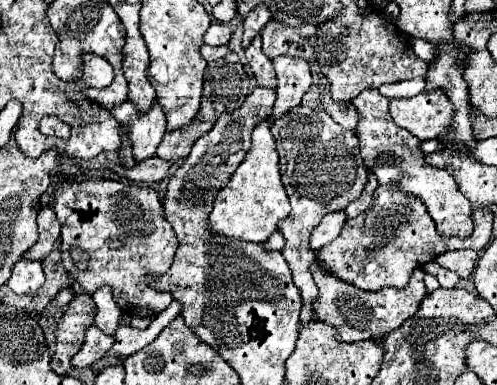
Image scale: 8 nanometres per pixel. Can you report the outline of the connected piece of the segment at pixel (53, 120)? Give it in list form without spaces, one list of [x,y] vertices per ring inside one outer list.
[[[44,116],[40,122],[40,132],[46,136],[68,138],[71,134],[71,127],[58,120],[56,116]]]

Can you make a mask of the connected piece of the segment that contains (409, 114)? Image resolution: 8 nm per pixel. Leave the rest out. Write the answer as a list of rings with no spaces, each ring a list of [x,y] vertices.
[[[422,92],[406,100],[390,100],[392,120],[418,136],[418,140],[432,140],[446,134],[454,116],[450,100],[444,92]]]

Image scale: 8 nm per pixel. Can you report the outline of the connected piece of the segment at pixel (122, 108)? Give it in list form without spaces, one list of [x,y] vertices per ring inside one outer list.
[[[122,102],[110,108],[110,114],[122,126],[130,130],[128,134],[132,138],[132,150],[134,150],[136,162],[148,160],[156,154],[156,148],[166,134],[166,118],[164,118],[162,108],[158,108],[158,104],[152,106],[152,112],[140,114],[136,108],[132,108],[130,102],[126,104]]]

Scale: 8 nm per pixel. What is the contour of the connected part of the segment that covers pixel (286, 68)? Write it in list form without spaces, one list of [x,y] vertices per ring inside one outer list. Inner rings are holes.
[[[290,56],[274,58],[274,68],[278,76],[278,86],[276,86],[274,112],[270,116],[272,120],[280,118],[284,112],[288,112],[294,106],[300,106],[302,96],[308,92],[312,84],[310,66],[300,58],[290,58]]]

